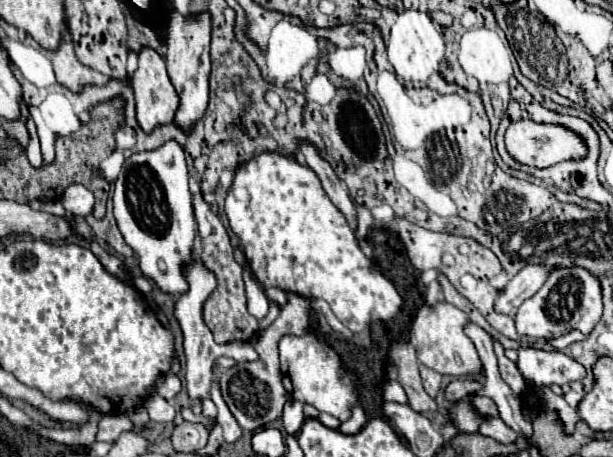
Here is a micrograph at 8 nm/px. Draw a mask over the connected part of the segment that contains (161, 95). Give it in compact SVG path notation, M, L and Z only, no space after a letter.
M142 47L138 57L140 57L138 69L132 77L132 87L136 97L136 119L140 127L146 133L150 133L156 125L164 125L174 119L174 113L178 111L178 93L174 93L174 85L170 85L170 77L166 73L166 61L158 51L150 47Z

